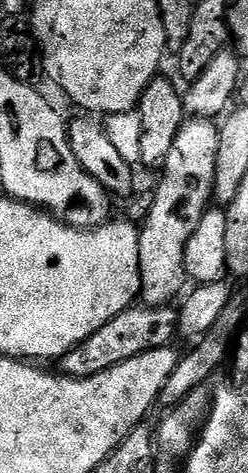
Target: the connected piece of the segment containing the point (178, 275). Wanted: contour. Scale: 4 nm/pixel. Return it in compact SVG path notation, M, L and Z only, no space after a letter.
M186 119L179 134L175 134L171 154L167 154L160 169L161 181L157 184L157 193L149 204L145 225L142 223L139 228L140 299L146 305L173 304L182 295L181 287L187 284L185 243L211 204L215 162L219 154L218 131L218 125L213 120Z

